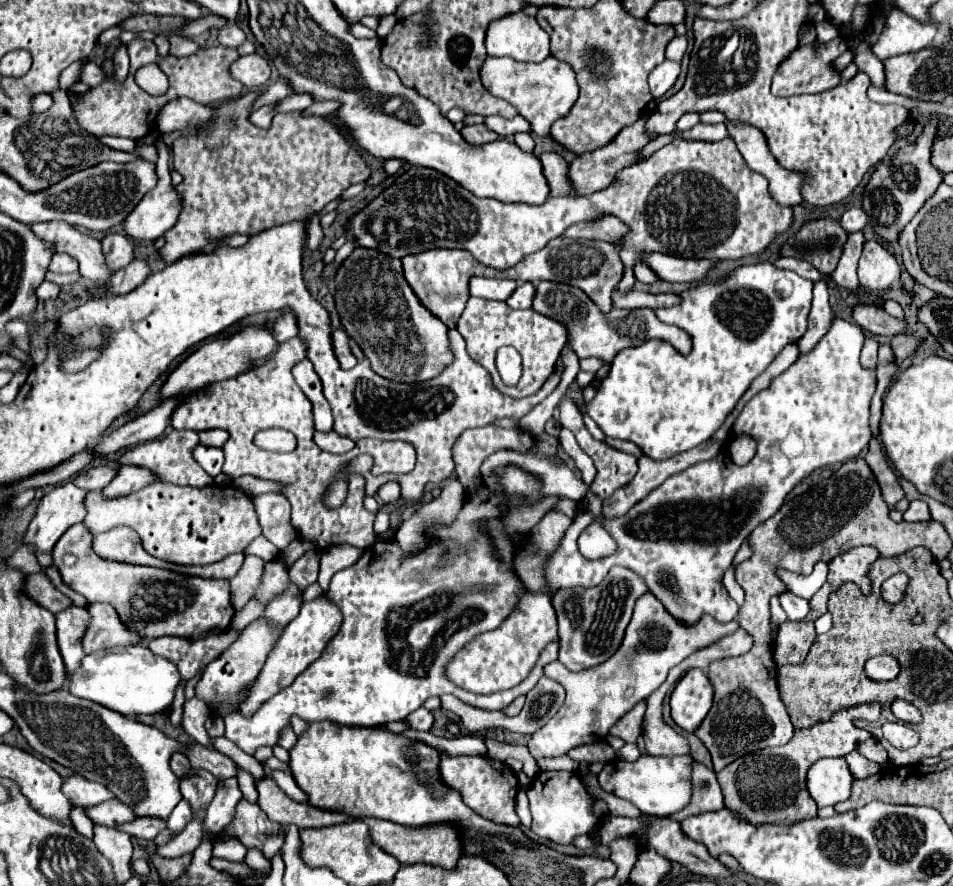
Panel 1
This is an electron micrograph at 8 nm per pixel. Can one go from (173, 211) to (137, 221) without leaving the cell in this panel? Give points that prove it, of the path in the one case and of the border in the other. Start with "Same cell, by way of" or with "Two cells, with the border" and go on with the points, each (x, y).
Same cell, by way of (169, 217), (140, 228)

